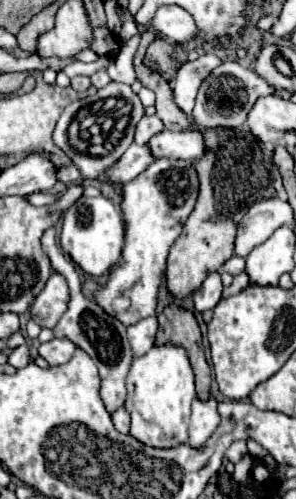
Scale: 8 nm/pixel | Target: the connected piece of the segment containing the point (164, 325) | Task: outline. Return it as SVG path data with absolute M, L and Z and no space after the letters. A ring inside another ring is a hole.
M172 305L158 317L158 323L160 327L156 335L156 345L178 345L186 349L186 355L196 375L196 397L200 401L208 401L212 375L204 357L202 335L194 315L186 309Z

